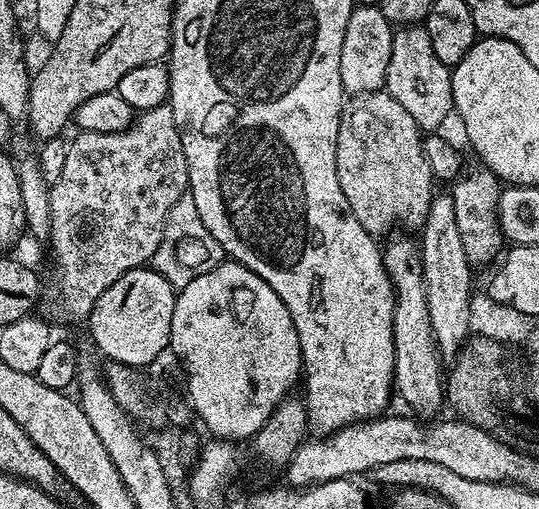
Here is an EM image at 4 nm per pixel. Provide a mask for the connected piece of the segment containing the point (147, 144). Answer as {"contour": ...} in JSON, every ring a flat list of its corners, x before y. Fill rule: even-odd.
{"contour":[[164,104,162,106,151,107,148,110,138,113,135,120,125,131,119,132,97,132,81,130,78,138,68,143,66,159,63,165,63,172,49,187,51,196,51,232,47,239,48,245,53,245,53,258,57,261,57,274,61,277,61,302,65,305,65,310,73,318,88,319,93,311,94,304,129,270,136,270,144,267,152,259,154,252,159,248,159,244,165,238,165,226,169,222,169,214,173,210,173,205,186,197,189,188,189,165,185,149,181,143,181,128,179,120,173,115,173,107]]}

